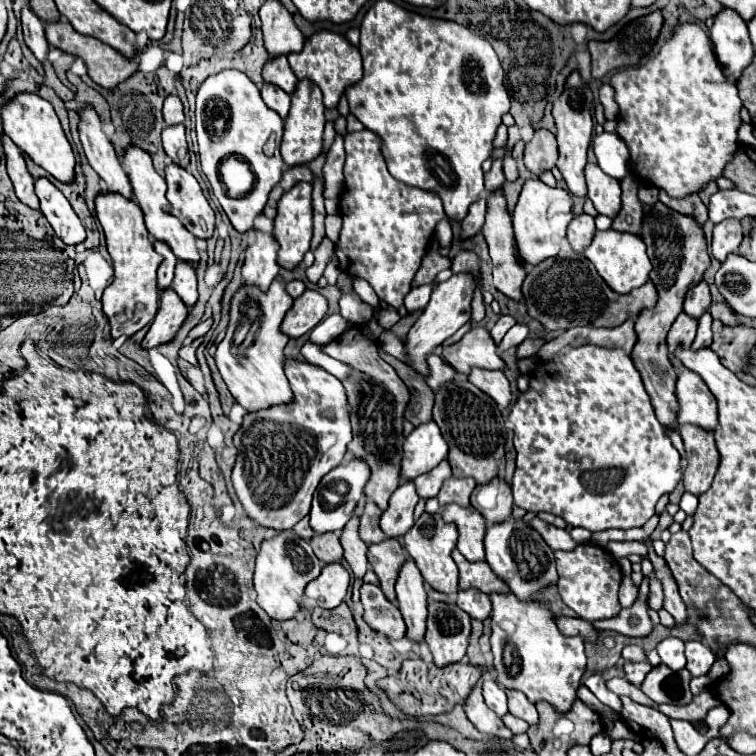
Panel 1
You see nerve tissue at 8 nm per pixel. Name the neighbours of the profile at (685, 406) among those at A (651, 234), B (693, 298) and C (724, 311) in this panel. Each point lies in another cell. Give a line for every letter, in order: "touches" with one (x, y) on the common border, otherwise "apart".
A: touches (676, 399)
B: apart
C: apart

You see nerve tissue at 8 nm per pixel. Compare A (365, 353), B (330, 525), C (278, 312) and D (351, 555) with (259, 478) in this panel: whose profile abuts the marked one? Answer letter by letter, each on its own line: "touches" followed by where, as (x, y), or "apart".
A: touches (349, 416)
B: touches (320, 481)
C: touches (290, 389)
D: apart

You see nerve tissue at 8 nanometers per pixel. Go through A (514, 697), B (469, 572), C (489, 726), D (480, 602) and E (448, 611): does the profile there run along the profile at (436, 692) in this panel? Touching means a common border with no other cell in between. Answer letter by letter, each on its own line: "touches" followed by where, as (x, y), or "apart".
A: apart
B: apart
C: touches (472, 688)
D: apart
E: touches (448, 663)

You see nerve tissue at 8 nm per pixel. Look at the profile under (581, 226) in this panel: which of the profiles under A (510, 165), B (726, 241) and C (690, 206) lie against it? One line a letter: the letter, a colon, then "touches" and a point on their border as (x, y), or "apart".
A: apart
B: apart
C: apart

